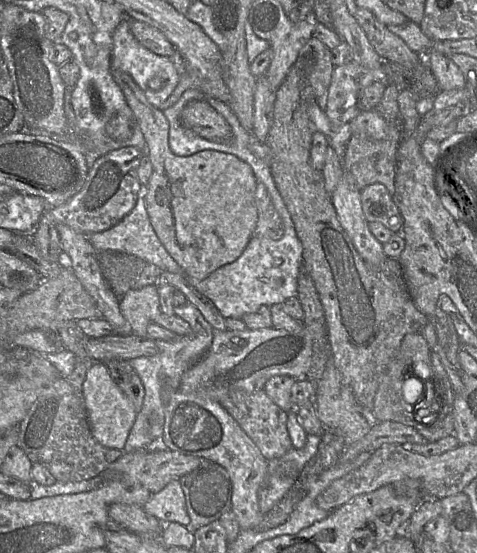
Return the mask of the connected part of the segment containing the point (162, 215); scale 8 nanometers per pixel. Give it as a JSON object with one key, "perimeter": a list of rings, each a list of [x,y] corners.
{"perimeter":[[[111,69],[111,74],[133,111],[135,125],[145,141],[145,154],[153,166],[144,193],[151,225],[165,249],[181,267],[185,277],[190,281],[200,282],[219,267],[234,262],[248,244],[257,222],[255,175],[249,164],[233,154],[203,150],[190,156],[175,155],[169,147],[170,127],[163,111],[149,103],[144,91],[128,73]]]}

